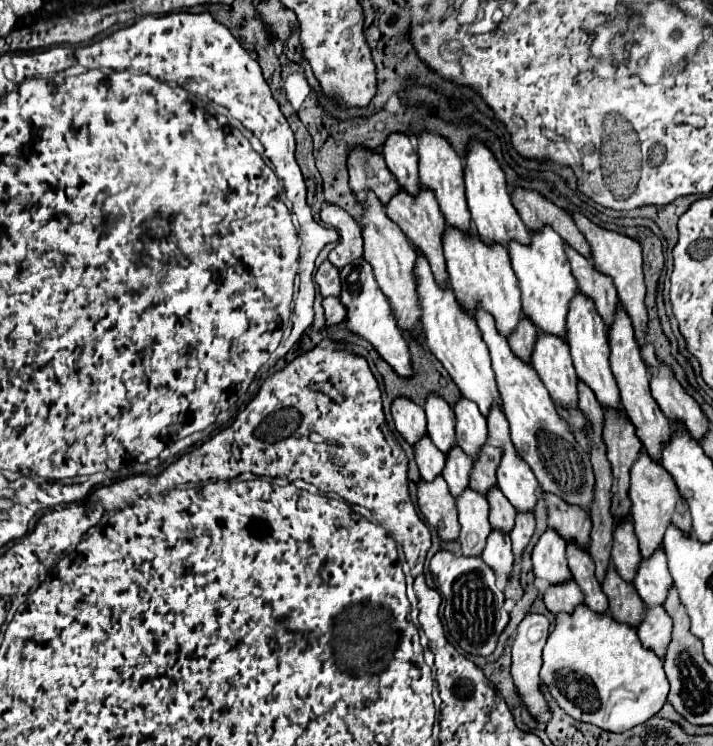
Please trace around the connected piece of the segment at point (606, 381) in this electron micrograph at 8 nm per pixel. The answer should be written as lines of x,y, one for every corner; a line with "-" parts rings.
575,292
575,296
569,302
569,312
567,312
567,342
571,348
571,356
573,356
573,366
577,376
589,384
589,388
597,394
597,400
601,402
601,406
613,406
613,408
621,408
621,400
619,400
619,388
617,382
611,374
609,368
609,344
607,344
607,334
605,334
605,324
601,314
595,308
595,302
583,292

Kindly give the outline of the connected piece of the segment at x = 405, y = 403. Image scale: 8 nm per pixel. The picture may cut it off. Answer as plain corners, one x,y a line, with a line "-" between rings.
395,398
391,404
391,414
395,420
397,432
409,442
417,442
423,434
427,434
427,420
425,412
419,404
415,404
409,398

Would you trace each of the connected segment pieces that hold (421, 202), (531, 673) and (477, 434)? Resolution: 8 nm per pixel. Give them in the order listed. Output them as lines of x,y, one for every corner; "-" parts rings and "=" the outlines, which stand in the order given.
419,188
417,194
409,194
407,190
399,190
391,200
389,204
385,206
385,212
387,216
405,232
405,236
417,246
421,248
421,252
427,256
429,264
431,264
431,270
437,278
437,282
445,284
447,280
447,270
445,270
445,256
443,256
443,246
441,246
441,234
443,234
443,228
445,228
445,218
437,206
437,200
433,196
433,190
429,188
=
527,614
521,624
517,626
517,636
515,636
515,642
513,642
513,648
511,648
511,674
513,674
513,682
517,686
517,692
519,696
523,698
523,702
527,704
529,712
545,722
549,720
549,712
547,712
547,704
543,700
543,696
539,694
539,668
541,668
541,650
545,646
545,640
547,640
547,634
549,634
549,620
543,616
543,614
=
459,396
453,406
457,446
461,446
471,458
477,458
477,450
487,440
487,422
475,402

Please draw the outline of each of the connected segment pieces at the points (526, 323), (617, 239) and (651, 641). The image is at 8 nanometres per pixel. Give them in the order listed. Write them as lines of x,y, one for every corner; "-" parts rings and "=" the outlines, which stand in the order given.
523,314
517,322
517,328
509,334
509,346
511,350
523,360
523,362
529,362
529,354
533,350
533,342
537,338
537,328
535,324
=
579,212
571,214
571,218
573,218
575,226
581,230
581,234
587,238
587,242
591,246
593,264
601,272
605,272
613,278
619,300
621,300
623,308
627,310
627,314
633,322
637,340
639,340
639,344
643,344
643,334
645,334
645,326
647,326
647,310
645,310
645,302
643,302
645,284
643,284
643,272
641,272
641,244
631,236
625,236
625,234
619,234
619,232
613,232
613,230
607,230
607,228
601,228
597,224
593,224
587,216
583,216
=
645,604
645,612
643,612
643,618
637,626
637,634
643,642
643,646
649,646
653,652
659,654
659,658
663,658
665,646
669,644
671,618
661,604
659,606

